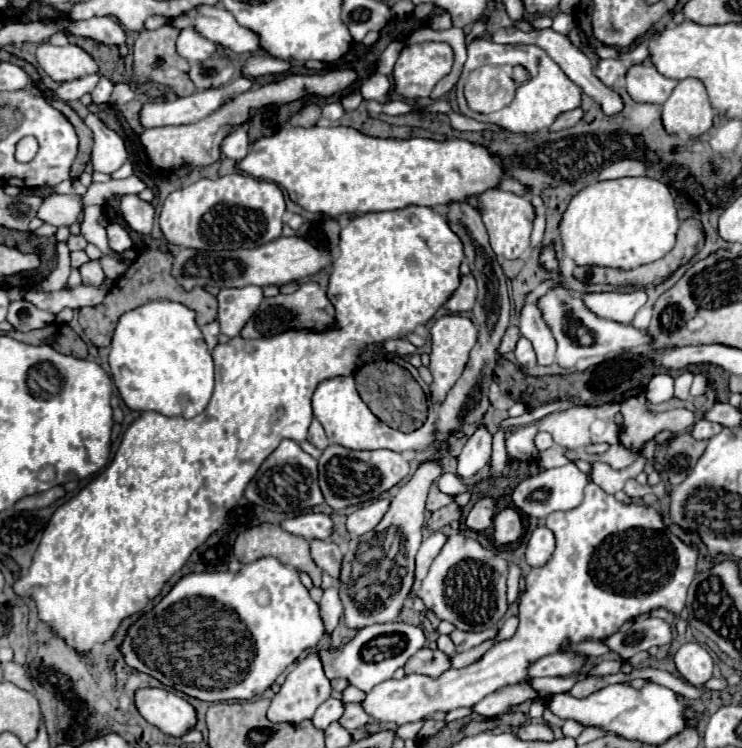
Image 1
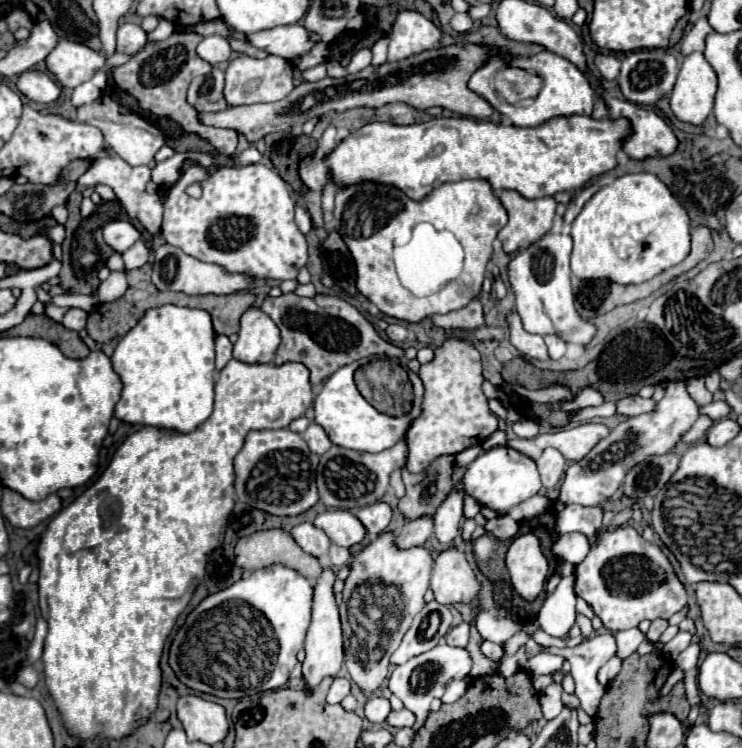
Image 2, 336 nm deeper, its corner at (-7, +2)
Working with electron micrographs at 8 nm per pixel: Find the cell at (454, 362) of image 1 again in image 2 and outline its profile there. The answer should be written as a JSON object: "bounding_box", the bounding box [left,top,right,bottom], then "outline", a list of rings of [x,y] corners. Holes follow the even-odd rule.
{"bounding_box":[404,339,498,473],"outline":[[[448,339],[436,349],[434,361],[420,367],[420,379],[424,383],[422,413],[412,421],[404,437],[408,445],[406,469],[410,473],[422,473],[442,455],[456,455],[468,447],[482,445],[498,429],[498,417],[490,413],[486,395],[480,389],[484,381],[480,353],[472,343]]]}

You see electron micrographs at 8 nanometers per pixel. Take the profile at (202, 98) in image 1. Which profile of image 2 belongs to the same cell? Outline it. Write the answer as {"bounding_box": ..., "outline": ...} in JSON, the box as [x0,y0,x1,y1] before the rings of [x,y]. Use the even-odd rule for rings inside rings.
{"bounding_box":[224,55,292,105],"outline":[[[240,55],[230,61],[226,69],[226,87],[224,95],[228,105],[250,105],[250,103],[270,103],[284,99],[292,89],[292,63],[282,57],[268,55],[266,59],[256,59],[250,55]]]}

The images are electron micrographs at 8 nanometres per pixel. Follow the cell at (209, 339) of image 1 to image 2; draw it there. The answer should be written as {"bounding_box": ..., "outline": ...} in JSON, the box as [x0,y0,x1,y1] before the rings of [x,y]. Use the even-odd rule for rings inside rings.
{"bounding_box":[216,335,232,371],"outline":[[[226,335],[216,337],[216,371],[222,371],[222,367],[232,359],[232,343]]]}

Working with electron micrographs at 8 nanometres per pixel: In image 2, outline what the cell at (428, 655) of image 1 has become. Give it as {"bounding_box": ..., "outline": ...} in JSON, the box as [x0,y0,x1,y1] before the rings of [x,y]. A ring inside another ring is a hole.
{"bounding_box":[388,645,472,731],"outline":[[[436,645],[434,649],[412,657],[410,661],[406,661],[404,665],[398,665],[390,679],[388,679],[388,689],[404,703],[406,709],[410,709],[416,715],[416,723],[414,723],[414,731],[418,731],[426,719],[426,715],[430,713],[430,701],[434,697],[442,697],[446,685],[452,679],[464,679],[470,673],[472,667],[472,659],[468,655],[466,649],[460,647],[450,647],[450,645]]]}

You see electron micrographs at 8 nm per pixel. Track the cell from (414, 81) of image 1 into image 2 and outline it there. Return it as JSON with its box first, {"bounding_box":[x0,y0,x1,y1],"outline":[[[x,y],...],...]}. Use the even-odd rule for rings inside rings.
{"bounding_box":[388,11,440,61],"outline":[[[418,11],[398,13],[390,29],[390,49],[388,61],[400,61],[420,51],[436,47],[440,41],[440,29],[420,15]]]}

